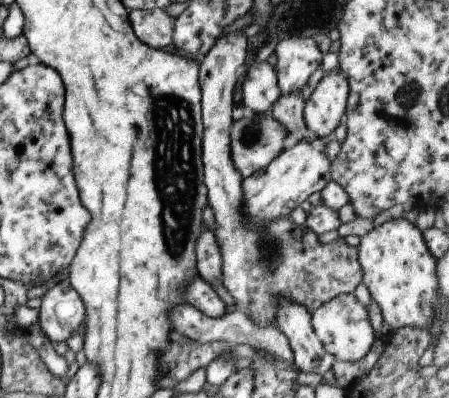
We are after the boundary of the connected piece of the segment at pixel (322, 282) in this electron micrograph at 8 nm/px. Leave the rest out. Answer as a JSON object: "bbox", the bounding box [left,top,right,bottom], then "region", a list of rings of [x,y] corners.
{"bbox":[198,31,362,329],"region":[[[242,31],[229,32],[227,36],[215,41],[198,63],[199,111],[203,120],[200,162],[206,200],[213,213],[214,238],[220,253],[220,284],[233,299],[237,310],[242,310],[258,328],[265,329],[275,326],[276,307],[280,301],[303,305],[308,312],[313,312],[338,295],[353,293],[362,282],[362,273],[356,258],[356,248],[347,246],[343,238],[339,237],[330,244],[321,244],[311,230],[304,225],[294,224],[288,217],[278,217],[273,221],[257,224],[248,221],[244,213],[243,178],[233,167],[230,158],[230,127],[234,122],[231,118],[233,88],[237,82],[237,70],[243,66],[247,56],[246,37]]]}

